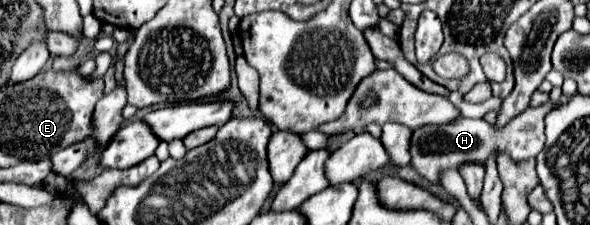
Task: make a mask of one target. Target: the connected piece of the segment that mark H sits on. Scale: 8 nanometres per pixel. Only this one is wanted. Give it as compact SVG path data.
M545 102L539 108L529 106L527 110L523 110L515 118L511 118L505 126L489 124L483 118L473 120L473 118L465 118L465 116L459 116L447 124L425 124L425 126L413 130L413 134L411 134L411 142L409 142L411 166L415 168L415 172L421 178L429 180L431 184L439 184L441 172L459 170L463 164L469 164L469 162L477 162L477 164L485 166L489 156L507 154L517 162L535 158L543 150L543 144L545 144L543 118L551 108L553 108L551 102Z

